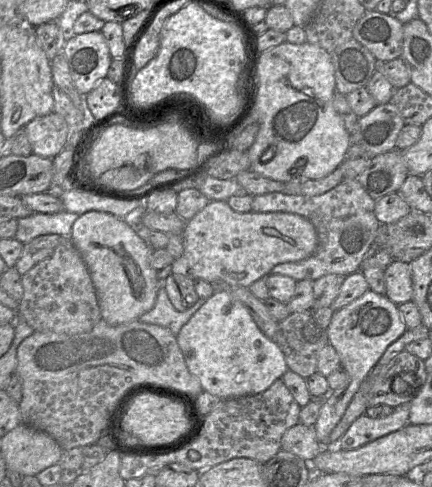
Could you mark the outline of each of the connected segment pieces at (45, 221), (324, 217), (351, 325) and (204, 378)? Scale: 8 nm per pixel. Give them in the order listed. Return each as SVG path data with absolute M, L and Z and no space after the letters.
M63 211L55 214L33 213L19 218L15 239L26 244L34 238L42 235L57 234L62 237L70 237L73 223L79 215Z
M343 179L336 187L316 196L272 192L253 197L253 212L288 212L307 218L315 227L318 244L315 252L298 262L280 263L270 274L292 277L296 281L317 280L328 274L348 276L360 270L362 260L375 241L381 223L375 216L376 201L358 179Z
M370 289L362 296L335 311L328 328L329 343L332 345L347 373L344 385L323 398L323 406L314 425L316 435L322 446L328 446L329 435L342 419L354 395L363 381L376 366L386 349L399 339L407 330L399 307L386 295L378 294Z
M216 288L213 295L202 304L189 321L181 328L177 335L177 342L189 371L200 381L203 391L207 391L222 400L261 393L267 390L276 380L281 379L288 370L285 356L277 343L263 334L245 306L235 300L225 288Z

